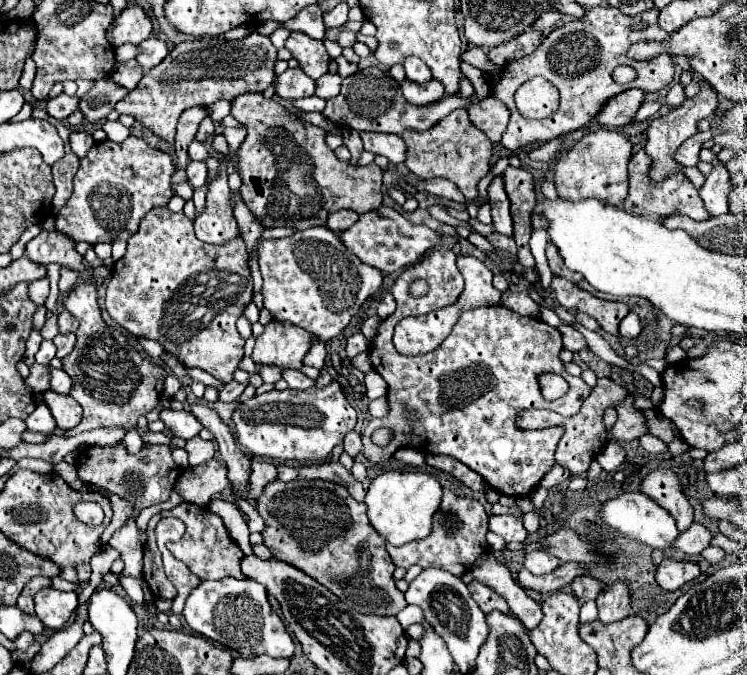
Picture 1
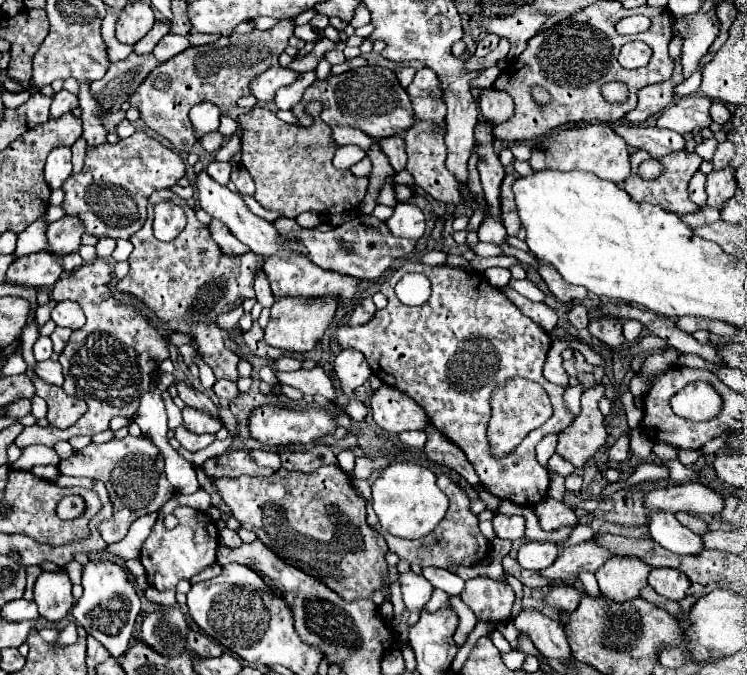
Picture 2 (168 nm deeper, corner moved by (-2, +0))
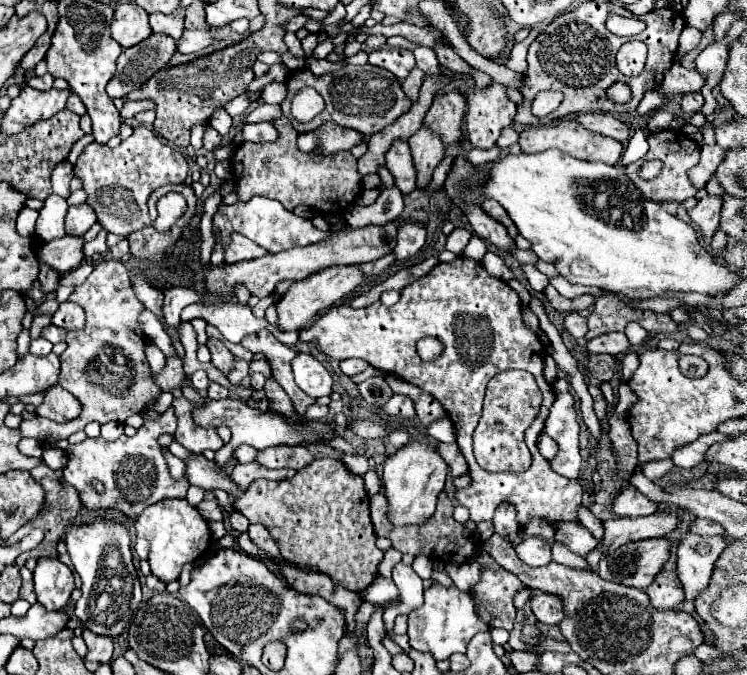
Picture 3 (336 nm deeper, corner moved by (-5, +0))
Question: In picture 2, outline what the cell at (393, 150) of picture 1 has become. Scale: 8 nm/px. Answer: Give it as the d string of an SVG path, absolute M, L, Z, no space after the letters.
M395 134L395 136L389 136L387 140L379 140L379 144L381 144L381 150L389 156L393 170L395 172L405 170L407 154L405 154L405 148L403 148L403 138L399 134Z

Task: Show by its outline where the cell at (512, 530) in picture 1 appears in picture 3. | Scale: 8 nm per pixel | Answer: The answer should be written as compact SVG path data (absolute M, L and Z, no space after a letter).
M500 504L494 514L494 530L500 536L516 536L520 532L518 520L516 520L516 508L512 504Z

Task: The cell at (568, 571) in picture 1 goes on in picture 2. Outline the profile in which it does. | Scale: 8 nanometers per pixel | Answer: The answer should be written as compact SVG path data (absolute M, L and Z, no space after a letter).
M595 540L567 546L557 556L557 560L549 568L543 570L543 576L547 576L549 580L563 580L563 576L579 576L579 572L583 572L583 570L595 572L611 556L613 556L613 552L599 546Z

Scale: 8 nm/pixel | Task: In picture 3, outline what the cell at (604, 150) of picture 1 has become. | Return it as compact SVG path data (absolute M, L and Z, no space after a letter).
M566 118L566 120L558 120L550 126L542 126L542 128L524 128L520 132L520 148L526 154L536 154L536 152L544 152L548 148L558 148L578 160L588 160L588 162L604 162L604 164L618 164L618 160L622 158L622 144L614 138L590 132L586 128L582 128L580 124L576 124L574 118Z

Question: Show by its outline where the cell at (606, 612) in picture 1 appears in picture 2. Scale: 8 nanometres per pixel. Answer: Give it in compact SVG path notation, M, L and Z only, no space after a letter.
M613 556L595 572L595 576L603 596L623 602L639 596L641 588L647 586L649 572L651 566L637 556Z

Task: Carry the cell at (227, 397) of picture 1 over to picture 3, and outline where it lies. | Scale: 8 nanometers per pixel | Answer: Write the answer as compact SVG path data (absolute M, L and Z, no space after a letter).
M210 382L210 386L208 386L208 398L210 400L222 400L222 398L228 398L228 396L230 396L230 390L220 386L218 382Z

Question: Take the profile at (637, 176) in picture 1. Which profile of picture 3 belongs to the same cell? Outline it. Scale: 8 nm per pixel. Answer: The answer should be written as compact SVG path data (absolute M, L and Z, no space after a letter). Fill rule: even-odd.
M662 130L662 132L656 132L652 136L648 136L648 144L650 144L650 150L648 154L638 160L638 162L632 162L626 166L626 176L630 176L630 180L636 184L636 188L642 192L642 196L646 196L648 200L654 200L654 202L664 202L664 200L674 200L674 202L684 202L692 196L696 196L698 188L690 182L688 178L688 170L694 168L698 162L700 162L700 146L690 138L686 136L684 132L678 132L678 130ZM646 160L662 160L664 162L664 170L658 178L646 182L646 180L640 180L638 178L638 168L646 162Z

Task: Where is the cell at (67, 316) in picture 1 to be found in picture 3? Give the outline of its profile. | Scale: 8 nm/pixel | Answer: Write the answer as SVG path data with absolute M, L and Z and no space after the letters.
M64 302L60 304L60 308L56 310L56 314L52 316L52 324L66 328L66 330L74 330L74 328L82 328L82 324L86 324L86 314L82 312L80 304L74 302Z

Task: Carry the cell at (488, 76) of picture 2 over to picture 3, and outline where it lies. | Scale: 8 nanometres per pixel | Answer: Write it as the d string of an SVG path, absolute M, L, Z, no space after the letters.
M450 90L446 94L436 94L424 122L432 126L434 132L442 136L446 144L456 144L462 140L462 118L466 112L466 98L460 90Z

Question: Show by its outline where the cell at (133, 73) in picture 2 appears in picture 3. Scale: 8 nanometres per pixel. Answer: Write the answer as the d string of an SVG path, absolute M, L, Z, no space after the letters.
M152 34L142 44L130 46L118 58L114 80L110 80L106 92L112 100L126 98L132 90L140 88L150 76L162 70L176 52L174 38L166 34Z

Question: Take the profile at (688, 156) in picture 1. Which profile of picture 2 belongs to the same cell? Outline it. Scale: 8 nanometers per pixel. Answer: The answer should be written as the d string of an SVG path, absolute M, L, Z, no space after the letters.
M611 124L611 128L633 148L647 150L653 158L661 158L669 152L677 152L685 148L685 140L681 134L661 128L635 128L627 124Z

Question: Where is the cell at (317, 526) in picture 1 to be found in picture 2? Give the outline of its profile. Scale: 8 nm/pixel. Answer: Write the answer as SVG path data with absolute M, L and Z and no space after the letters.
M335 464L321 466L313 472L289 472L285 468L277 470L269 478L209 478L217 488L223 502L229 506L233 516L241 526L255 532L257 538L271 548L287 564L315 576L331 590L335 590L343 600L371 598L373 590L383 588L383 574L387 572L385 538L373 530L365 520L365 500L351 488L351 478Z

